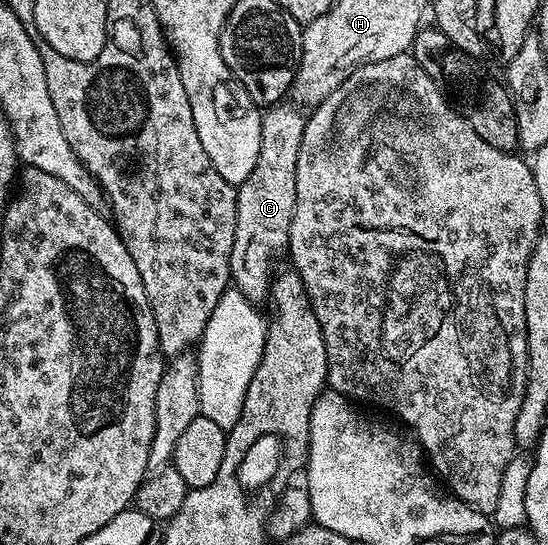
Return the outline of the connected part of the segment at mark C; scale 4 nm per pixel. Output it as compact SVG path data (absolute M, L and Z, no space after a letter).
M291 103L270 106L263 113L257 167L253 167L245 183L237 186L237 227L229 259L231 281L234 288L256 303L270 294L275 260L282 253L284 256L289 246L293 211L297 203L297 151L301 151L304 124L302 108Z

